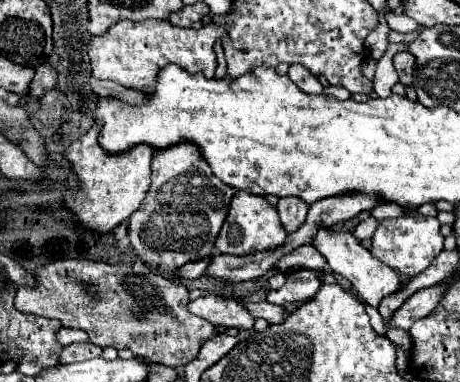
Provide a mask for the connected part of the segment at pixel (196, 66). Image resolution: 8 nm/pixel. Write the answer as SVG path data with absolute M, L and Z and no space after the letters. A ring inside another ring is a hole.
M118 19L114 27L106 33L96 35L88 41L88 57L92 65L92 75L96 79L110 79L124 87L132 89L148 89L156 79L156 67L162 69L168 63L180 65L190 75L204 73L204 76L214 78L216 70L216 53L214 41L222 39L224 27L208 23L200 29L182 29L172 25L170 21L126 21Z

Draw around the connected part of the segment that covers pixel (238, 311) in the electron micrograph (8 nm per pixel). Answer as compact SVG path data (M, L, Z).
M222 295L200 297L196 301L190 301L188 309L190 313L210 321L212 325L220 325L220 327L252 329L254 325L254 317L250 317L244 305L238 303L234 297L222 297Z

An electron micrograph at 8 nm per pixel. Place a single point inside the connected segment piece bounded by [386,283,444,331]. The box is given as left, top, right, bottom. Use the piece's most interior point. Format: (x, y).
(423, 302)

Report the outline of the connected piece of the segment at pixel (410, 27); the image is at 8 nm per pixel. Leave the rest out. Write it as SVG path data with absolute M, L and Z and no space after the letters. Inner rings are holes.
M388 13L386 15L386 21L388 21L388 25L390 25L390 29L394 29L394 31L398 31L398 33L412 33L412 31L416 31L416 27L418 27L418 23L414 21L414 19L410 19L410 17L406 17L406 15L396 15L396 13Z

